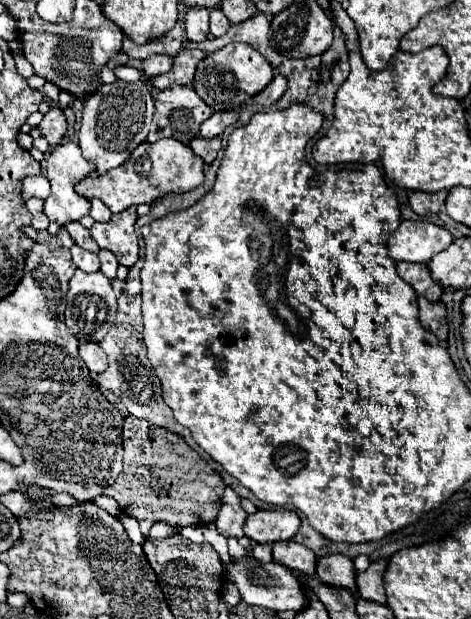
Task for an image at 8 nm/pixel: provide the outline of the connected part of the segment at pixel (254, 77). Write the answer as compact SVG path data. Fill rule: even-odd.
M233 42L201 60L195 72L193 88L211 110L239 110L239 106L247 98L259 94L271 80L273 80L271 64L249 44Z

